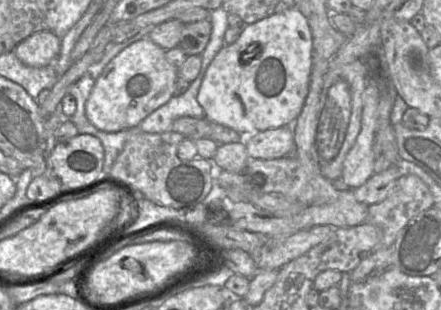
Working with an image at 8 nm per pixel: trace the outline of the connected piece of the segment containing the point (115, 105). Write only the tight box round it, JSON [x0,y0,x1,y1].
[86,37,178,132]

